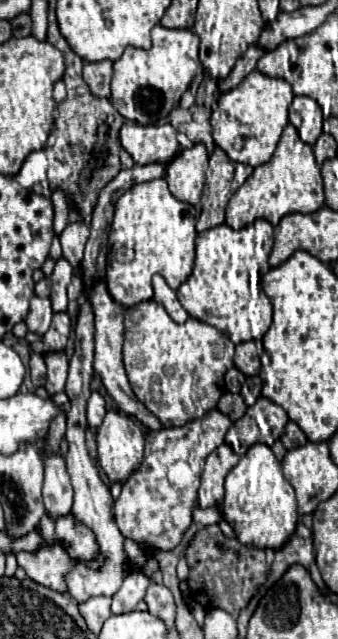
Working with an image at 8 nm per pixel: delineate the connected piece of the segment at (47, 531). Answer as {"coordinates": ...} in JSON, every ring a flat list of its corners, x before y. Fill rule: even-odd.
{"coordinates":[[45,516,45,518,41,520,41,524,39,524,39,532,41,532,41,536,47,540,47,544,53,546,53,542,57,540,57,534,55,534,55,522,49,520,49,516]]}

